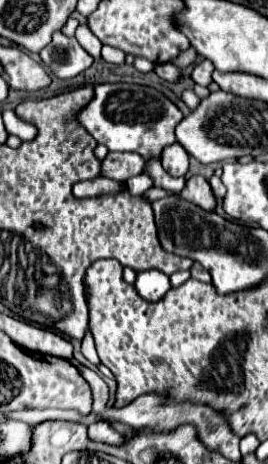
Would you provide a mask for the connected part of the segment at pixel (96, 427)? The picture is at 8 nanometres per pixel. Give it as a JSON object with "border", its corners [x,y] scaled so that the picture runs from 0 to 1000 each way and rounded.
{"border":[[[366,907],[343,912],[328,920],[328,938],[351,950],[381,950],[381,955],[418,955],[418,959],[448,959],[463,950],[463,942],[403,912],[403,907]]]}

